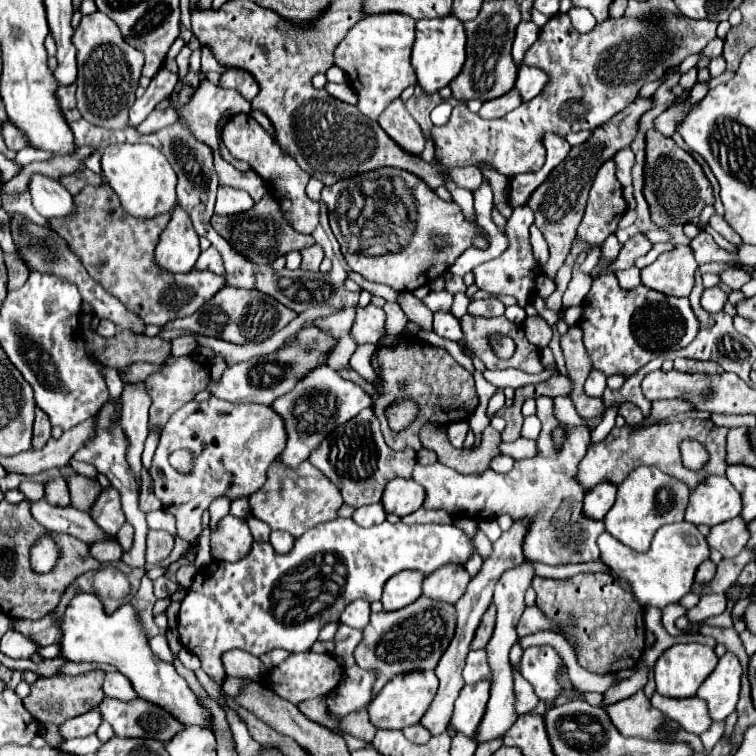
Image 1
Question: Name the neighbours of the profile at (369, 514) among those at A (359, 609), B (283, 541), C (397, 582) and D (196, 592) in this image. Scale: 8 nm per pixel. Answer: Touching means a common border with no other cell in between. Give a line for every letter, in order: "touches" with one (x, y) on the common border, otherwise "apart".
A: apart
B: apart
C: apart
D: touches (366, 527)

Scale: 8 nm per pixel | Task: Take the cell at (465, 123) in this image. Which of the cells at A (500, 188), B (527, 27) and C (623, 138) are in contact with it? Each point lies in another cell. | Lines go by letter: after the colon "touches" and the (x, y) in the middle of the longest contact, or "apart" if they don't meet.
A: touches (495, 170)
B: touches (530, 46)
C: touches (615, 114)

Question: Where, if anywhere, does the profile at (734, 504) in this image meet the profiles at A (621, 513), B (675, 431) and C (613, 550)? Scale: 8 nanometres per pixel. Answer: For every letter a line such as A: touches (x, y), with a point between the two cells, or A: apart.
A: touches (687, 504)
B: touches (706, 478)
C: touches (690, 522)

